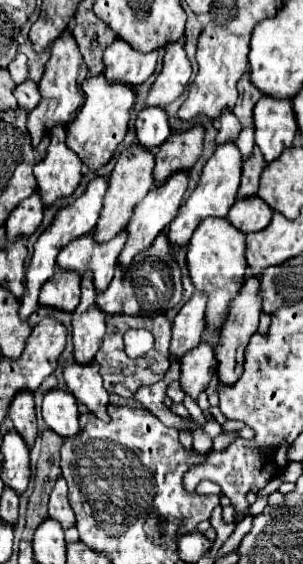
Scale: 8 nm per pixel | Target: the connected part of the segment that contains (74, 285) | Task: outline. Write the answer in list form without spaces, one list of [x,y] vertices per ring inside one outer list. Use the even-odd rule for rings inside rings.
[[[62,270],[56,272],[56,276],[42,286],[40,294],[40,306],[56,308],[62,312],[74,312],[80,302],[80,278],[74,278],[74,274],[62,274]]]

